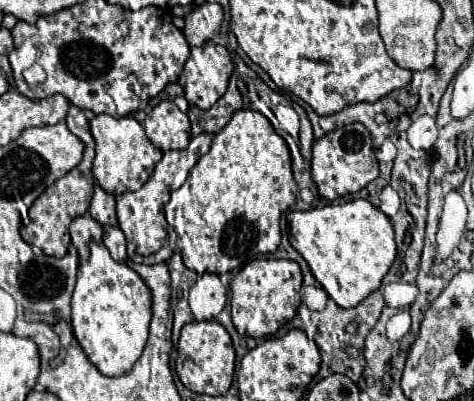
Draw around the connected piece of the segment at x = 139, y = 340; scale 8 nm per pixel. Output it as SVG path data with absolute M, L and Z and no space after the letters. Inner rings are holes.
M90 243L90 259L78 267L78 281L72 295L72 331L90 363L106 377L120 377L128 373L140 359L142 349L148 341L150 317L150 291L140 275L126 263L116 263L104 245Z

